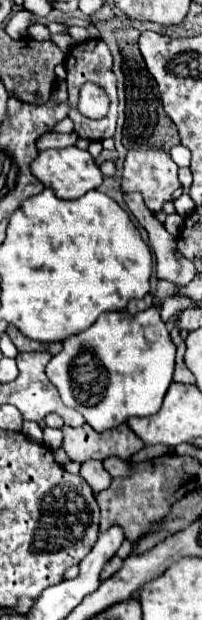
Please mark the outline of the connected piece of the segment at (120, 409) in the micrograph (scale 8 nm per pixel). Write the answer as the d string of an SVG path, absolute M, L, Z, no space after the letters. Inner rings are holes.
M156 306L138 312L104 312L84 332L66 338L62 352L46 366L48 380L58 388L66 406L82 412L84 420L104 432L130 416L152 416L160 410L174 372L174 342Z

